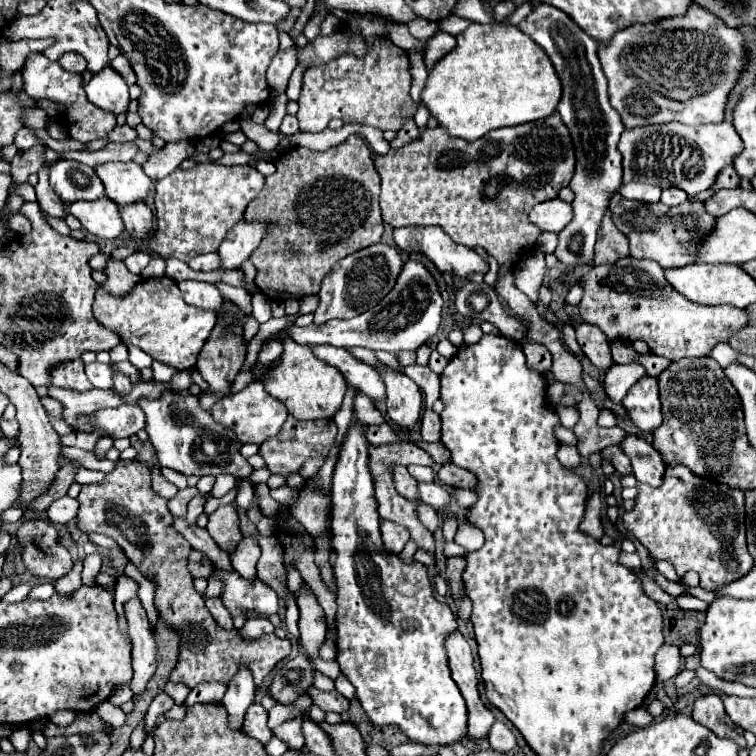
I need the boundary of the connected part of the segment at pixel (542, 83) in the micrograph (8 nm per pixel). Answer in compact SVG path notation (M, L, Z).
M470 24L462 34L456 36L456 48L448 52L434 70L428 72L428 82L422 92L422 104L428 106L430 114L438 118L452 136L466 142L474 142L488 134L494 128L526 124L534 120L548 118L556 112L556 106L562 98L562 84L550 62L548 54L518 26L512 24Z

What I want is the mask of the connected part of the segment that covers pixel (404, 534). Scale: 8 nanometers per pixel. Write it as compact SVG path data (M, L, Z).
M384 520L382 522L382 540L384 540L384 546L392 548L394 554L400 554L404 544L410 540L410 532L396 522Z

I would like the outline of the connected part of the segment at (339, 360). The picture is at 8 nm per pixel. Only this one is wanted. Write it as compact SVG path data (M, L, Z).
M314 346L312 350L318 354L318 358L322 358L328 364L332 364L334 368L338 368L344 374L348 386L356 388L358 392L366 394L368 398L372 398L376 402L386 400L384 380L372 366L356 360L348 350L340 350L334 346Z

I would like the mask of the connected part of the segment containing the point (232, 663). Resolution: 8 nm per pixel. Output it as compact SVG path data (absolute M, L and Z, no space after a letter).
M118 460L116 468L104 476L102 482L84 484L78 498L80 508L76 514L76 524L84 536L104 534L118 542L128 560L136 568L154 578L156 596L154 604L162 620L180 632L180 656L178 664L170 674L170 682L186 684L188 688L200 682L222 682L230 684L240 666L252 672L256 690L262 680L274 670L274 666L290 654L288 638L276 638L274 634L264 634L262 638L246 640L232 628L224 630L216 624L212 614L206 612L204 596L192 586L192 576L188 572L188 556L192 546L188 540L174 530L174 516L168 510L168 500L158 496L150 484L150 468L138 460Z

